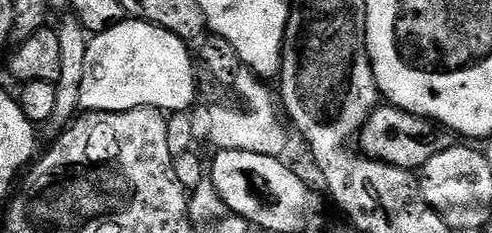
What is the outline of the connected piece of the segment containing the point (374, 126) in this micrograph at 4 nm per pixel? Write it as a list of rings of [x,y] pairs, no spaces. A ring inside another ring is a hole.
[[[380,105],[365,121],[365,125],[358,133],[357,147],[369,159],[380,159],[394,167],[400,167],[412,173],[418,172],[437,153],[445,153],[445,149],[456,146],[457,136],[454,131],[448,131],[432,119],[409,113],[400,107]]]

